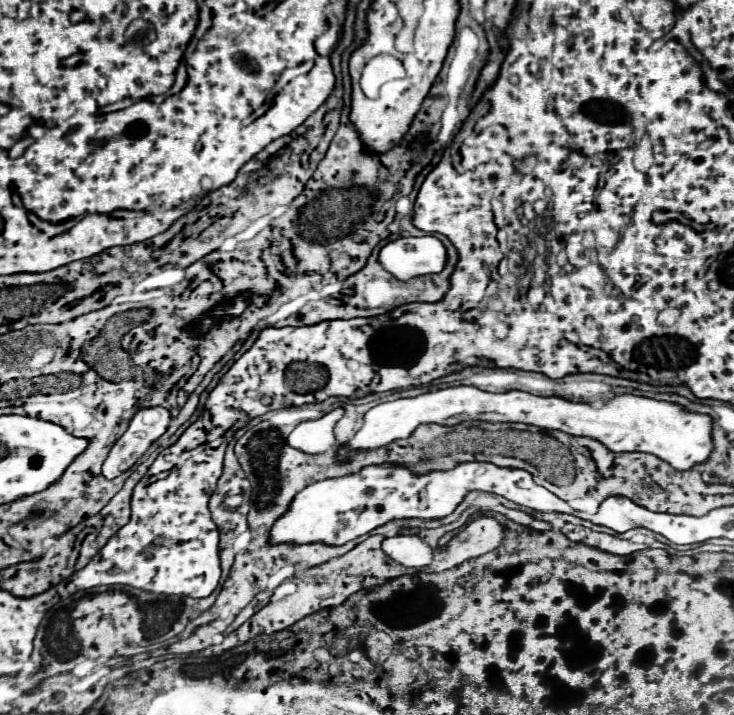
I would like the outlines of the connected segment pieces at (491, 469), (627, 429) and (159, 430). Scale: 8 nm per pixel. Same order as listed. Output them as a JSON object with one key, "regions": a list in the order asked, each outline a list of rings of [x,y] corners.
{"regions":[[[[461,462],[453,470],[433,470],[423,476],[403,468],[401,464],[379,464],[361,468],[357,474],[333,478],[331,496],[311,494],[313,486],[301,490],[295,496],[289,510],[273,524],[271,542],[325,542],[325,544],[345,544],[373,528],[393,520],[393,518],[443,518],[453,512],[453,508],[471,490],[493,492],[505,496],[507,500],[533,508],[539,512],[565,512],[565,502],[551,494],[547,488],[533,482],[531,474],[521,468],[501,468],[491,462]]],[[[449,386],[433,392],[419,394],[415,398],[401,398],[393,402],[381,402],[365,414],[363,428],[355,434],[349,446],[339,450],[343,458],[349,450],[385,446],[397,438],[407,438],[419,424],[445,424],[455,426],[465,420],[487,422],[525,422],[543,430],[563,430],[573,436],[589,436],[603,442],[613,452],[649,452],[671,464],[673,468],[689,468],[689,456],[705,456],[711,452],[711,418],[695,414],[683,406],[651,400],[633,394],[621,394],[607,400],[601,408],[587,402],[573,402],[563,396],[535,396],[531,392],[485,392],[475,386]]],[[[141,408],[133,416],[127,432],[113,444],[107,460],[103,462],[103,476],[113,480],[125,470],[133,468],[151,442],[155,442],[167,430],[169,418],[171,414],[167,408]]]]}

